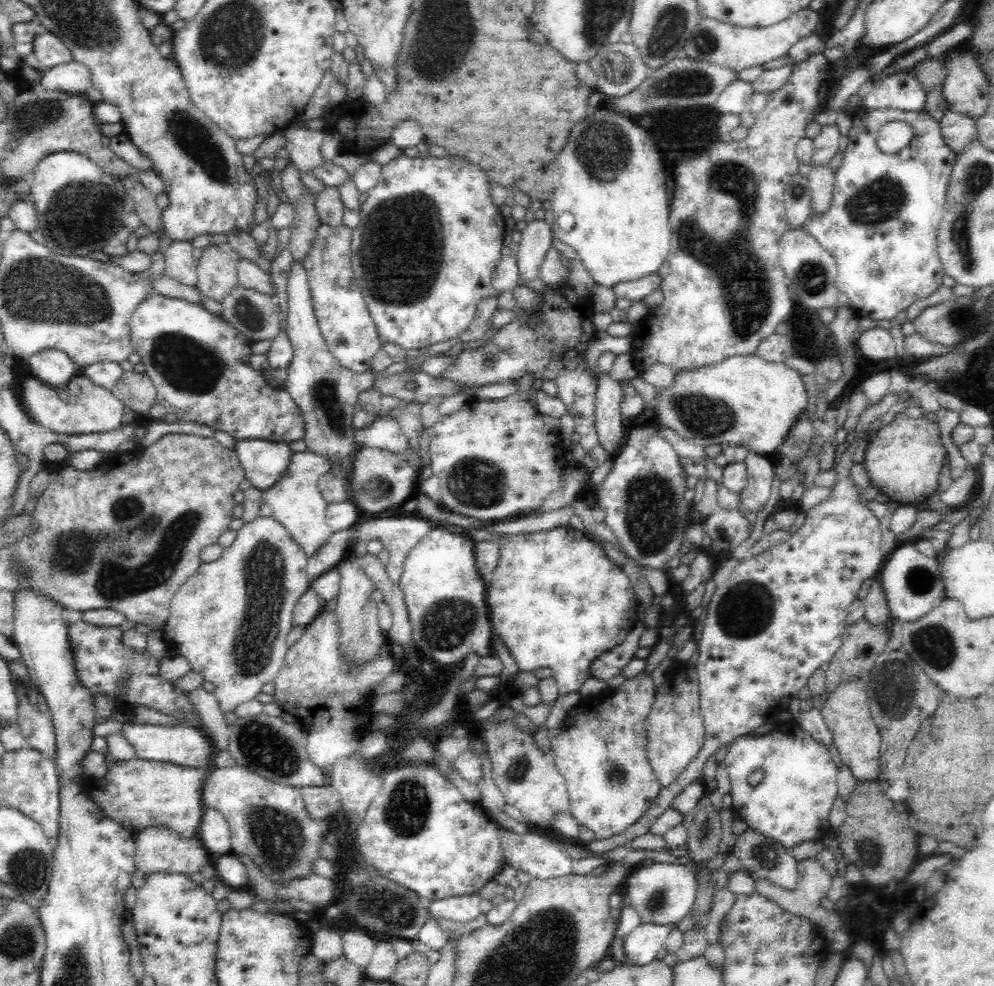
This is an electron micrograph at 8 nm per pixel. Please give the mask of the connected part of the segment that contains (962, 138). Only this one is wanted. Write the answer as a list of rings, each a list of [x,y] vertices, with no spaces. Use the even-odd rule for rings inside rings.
[[[949,109],[944,113],[939,122],[941,133],[946,146],[949,146],[950,150],[958,155],[964,150],[966,144],[978,139],[975,119]]]

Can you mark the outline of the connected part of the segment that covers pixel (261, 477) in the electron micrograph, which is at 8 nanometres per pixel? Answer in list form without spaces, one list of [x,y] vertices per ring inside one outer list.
[[[244,439],[235,444],[244,476],[252,487],[265,491],[288,470],[293,451],[287,442]]]

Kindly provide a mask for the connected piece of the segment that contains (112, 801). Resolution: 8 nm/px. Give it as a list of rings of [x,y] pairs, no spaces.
[[[136,757],[134,760],[110,762],[106,774],[100,779],[86,776],[84,789],[105,818],[116,821],[134,834],[158,825],[174,829],[182,838],[192,838],[202,820],[201,797],[205,774],[201,767],[184,767]]]

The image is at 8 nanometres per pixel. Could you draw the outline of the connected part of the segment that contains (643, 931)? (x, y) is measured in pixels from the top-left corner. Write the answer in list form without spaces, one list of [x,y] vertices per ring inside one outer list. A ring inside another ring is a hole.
[[[642,923],[623,938],[625,963],[644,965],[654,962],[658,952],[665,946],[667,934],[676,927],[676,924],[666,926],[654,923]]]

